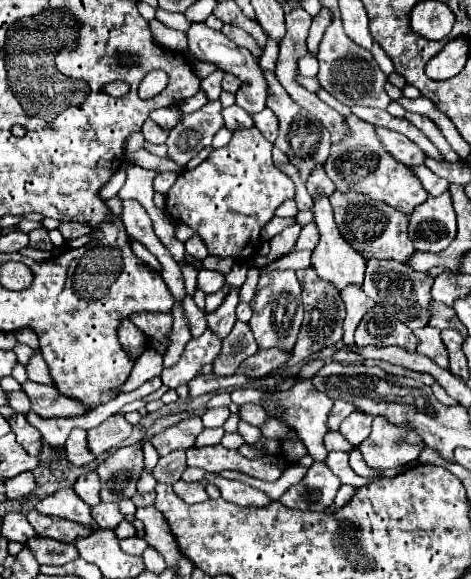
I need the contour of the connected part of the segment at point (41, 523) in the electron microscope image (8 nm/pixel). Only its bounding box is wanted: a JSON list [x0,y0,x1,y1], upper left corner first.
[27,511,91,543]

